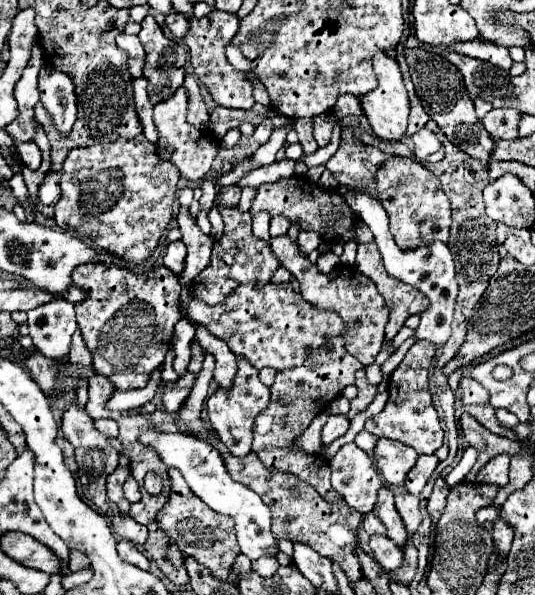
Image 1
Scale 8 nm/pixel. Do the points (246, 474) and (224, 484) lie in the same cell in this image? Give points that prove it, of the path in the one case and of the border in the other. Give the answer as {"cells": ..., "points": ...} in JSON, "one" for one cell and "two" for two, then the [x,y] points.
{"cells":"two","points":[[215,446],[228,465],[230,477],[234,481],[245,485],[245,488],[252,489],[253,492],[260,495],[264,503],[267,503],[269,507]]}

